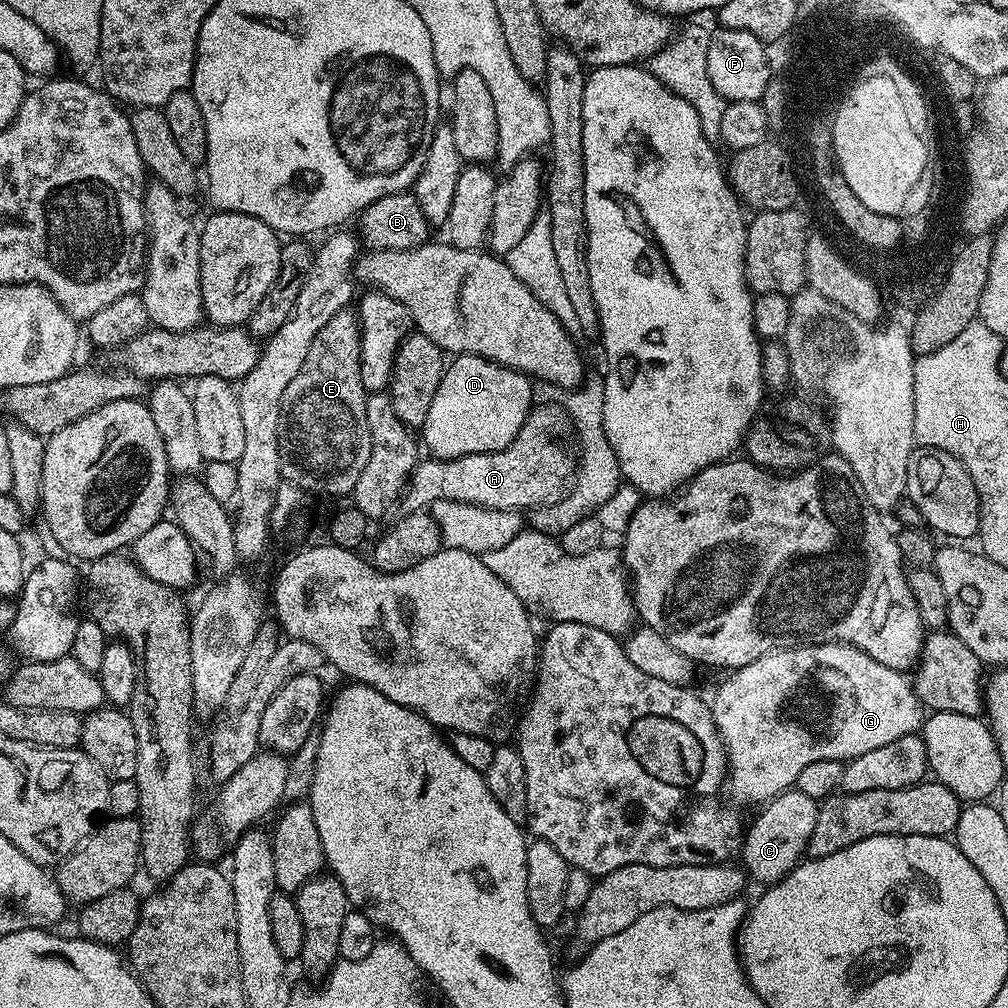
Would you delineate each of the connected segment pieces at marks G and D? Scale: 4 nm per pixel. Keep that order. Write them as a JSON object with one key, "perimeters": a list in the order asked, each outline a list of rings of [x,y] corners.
{"perimeters":[[[[801,644],[799,646],[789,646],[774,652],[767,652],[762,658],[750,662],[746,666],[729,671],[728,676],[720,684],[720,689],[716,692],[716,697],[710,700],[712,717],[716,723],[718,734],[724,743],[724,754],[730,775],[726,780],[726,792],[732,796],[737,796],[744,804],[763,805],[772,800],[781,792],[787,792],[793,787],[802,774],[805,766],[810,766],[810,762],[822,762],[823,760],[839,760],[847,762],[853,760],[858,754],[866,754],[866,750],[875,750],[878,746],[886,746],[886,742],[894,742],[894,738],[911,736],[919,733],[922,728],[922,705],[916,696],[916,689],[910,683],[909,677],[903,672],[895,672],[882,662],[874,662],[870,654],[858,650],[853,644]]],[[[460,354],[453,360],[456,361],[445,367],[434,402],[430,402],[422,429],[423,447],[427,451],[429,448],[437,460],[453,460],[510,446],[534,407],[533,381],[523,372],[515,372],[481,356]]]]}

